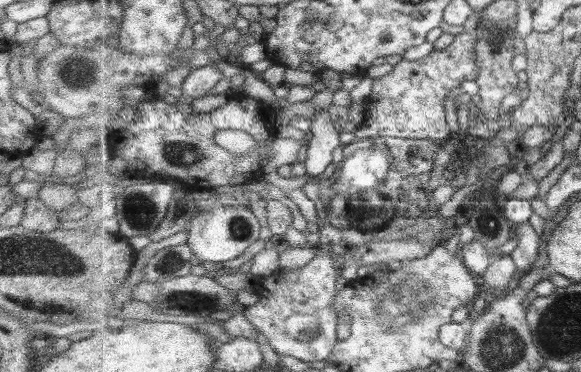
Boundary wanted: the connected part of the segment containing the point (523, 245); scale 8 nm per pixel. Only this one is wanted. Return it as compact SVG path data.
M527 222L518 224L515 237L518 239L518 244L511 255L525 274L533 269L531 265L539 259L541 236L535 231L533 225Z

